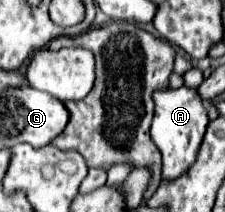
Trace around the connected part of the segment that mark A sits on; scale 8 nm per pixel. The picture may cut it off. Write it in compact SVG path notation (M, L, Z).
M182 86L178 90L168 88L166 92L156 92L154 102L156 102L156 114L152 120L150 134L162 154L162 180L176 180L198 158L198 150L202 146L202 136L208 126L206 108L204 108L198 92L190 90L186 86Z

